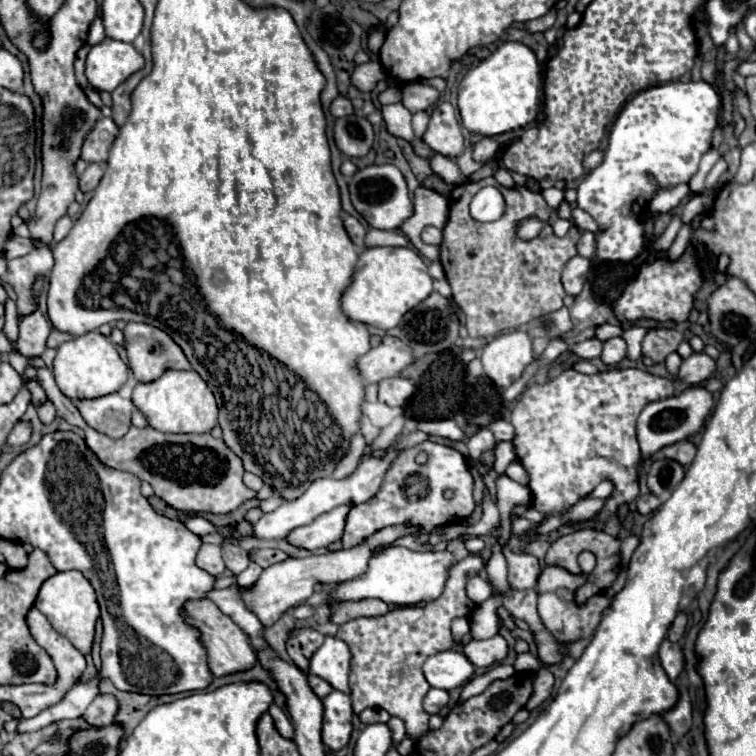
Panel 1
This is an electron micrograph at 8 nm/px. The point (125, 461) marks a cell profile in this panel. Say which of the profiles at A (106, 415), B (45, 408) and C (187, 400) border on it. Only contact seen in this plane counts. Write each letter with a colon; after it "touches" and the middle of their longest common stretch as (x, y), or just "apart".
A: touches (96, 429)
B: touches (53, 405)
C: touches (178, 433)

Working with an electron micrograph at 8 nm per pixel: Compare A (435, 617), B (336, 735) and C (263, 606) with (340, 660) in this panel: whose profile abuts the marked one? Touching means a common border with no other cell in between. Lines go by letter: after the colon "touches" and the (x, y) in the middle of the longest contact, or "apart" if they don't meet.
A: touches (349, 661)
B: touches (340, 691)
C: apart

